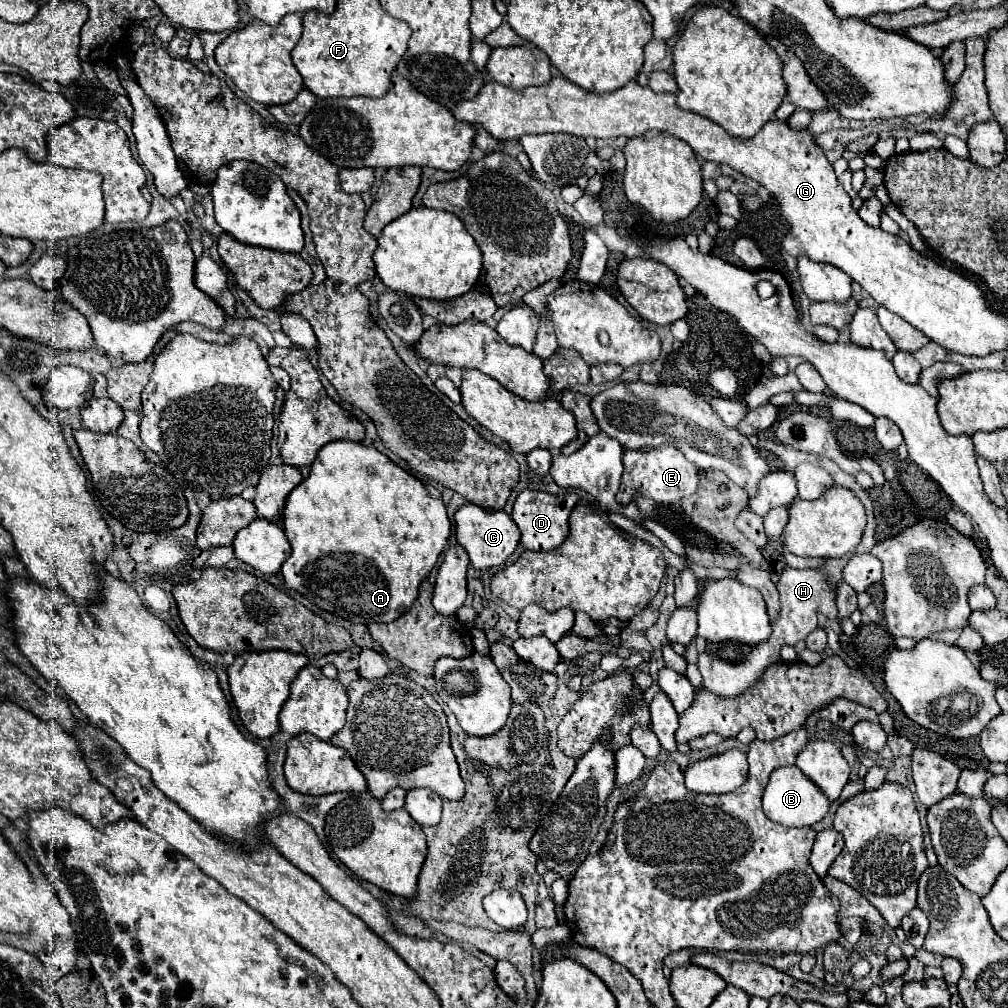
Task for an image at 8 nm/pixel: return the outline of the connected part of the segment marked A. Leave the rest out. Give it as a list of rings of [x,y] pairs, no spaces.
[[[336,440],[326,444],[316,460],[310,466],[310,474],[308,478],[304,478],[286,498],[286,508],[284,508],[284,530],[286,536],[292,544],[292,554],[290,558],[282,564],[282,574],[284,574],[284,582],[290,590],[296,590],[300,594],[304,594],[308,600],[312,600],[318,608],[328,610],[330,614],[350,620],[350,622],[360,622],[360,624],[368,624],[368,622],[392,622],[396,618],[400,618],[418,598],[418,586],[420,582],[430,574],[430,570],[434,568],[434,564],[438,562],[438,556],[442,554],[444,546],[448,544],[450,538],[450,518],[446,512],[446,506],[440,498],[430,496],[430,492],[426,490],[426,486],[412,474],[408,474],[404,468],[396,466],[388,456],[384,456],[382,452],[378,452],[372,446],[364,446],[362,442],[350,442],[350,440]]]

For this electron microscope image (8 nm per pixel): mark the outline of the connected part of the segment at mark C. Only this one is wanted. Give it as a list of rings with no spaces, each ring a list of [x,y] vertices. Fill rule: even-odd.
[[[466,504],[462,506],[456,514],[456,540],[462,544],[470,556],[470,564],[474,568],[490,568],[490,566],[502,566],[512,552],[516,550],[516,544],[520,540],[520,530],[514,524],[514,520],[504,512],[504,510],[484,510],[482,506],[476,504]]]

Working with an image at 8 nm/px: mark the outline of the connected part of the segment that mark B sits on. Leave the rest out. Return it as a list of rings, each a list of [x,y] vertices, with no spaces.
[[[784,766],[778,768],[770,774],[770,782],[764,790],[764,798],[762,798],[762,808],[764,814],[774,820],[776,824],[782,826],[812,826],[816,822],[820,822],[828,810],[830,810],[832,800],[826,798],[826,794],[822,794],[822,790],[818,790],[818,786],[814,786],[814,782],[810,782],[810,778],[806,778],[798,766]]]

